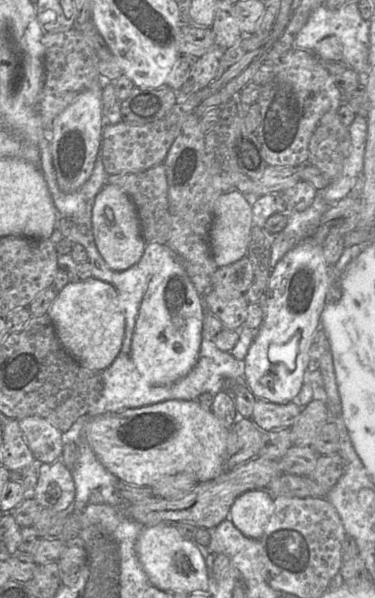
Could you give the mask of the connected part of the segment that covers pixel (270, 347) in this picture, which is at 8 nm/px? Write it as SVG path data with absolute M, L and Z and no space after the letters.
M311 238L303 239L297 245L295 245L291 250L289 250L279 260L279 262L271 271L269 287L267 289L267 295L266 295L266 316L262 326L260 327L244 359L245 375L249 384L248 388L256 396L257 399L259 400L263 399L265 401L276 404L286 404L291 401L294 401L294 399L297 397L304 383L304 374L307 369L307 364L309 360L309 349L313 341L313 336L317 330L317 327L319 326L321 312L327 303L328 303L328 264L325 260L323 246L316 243Z

